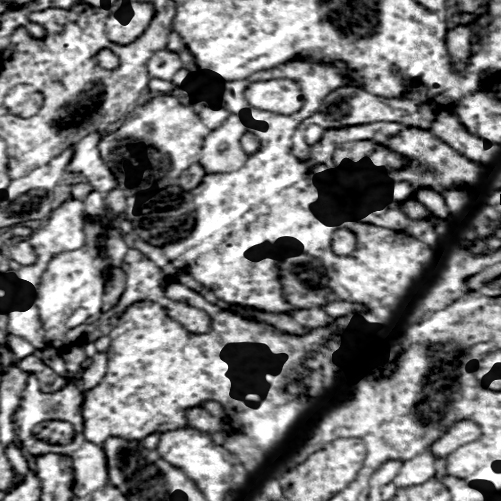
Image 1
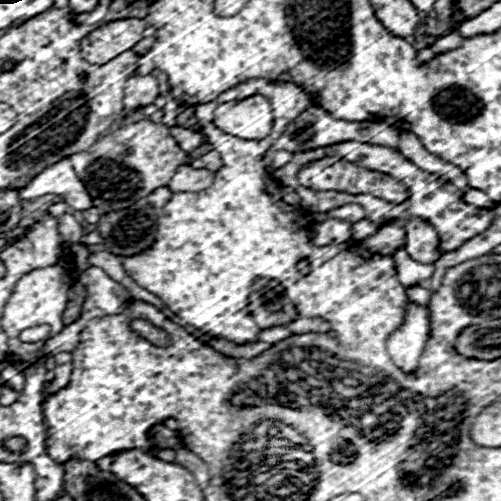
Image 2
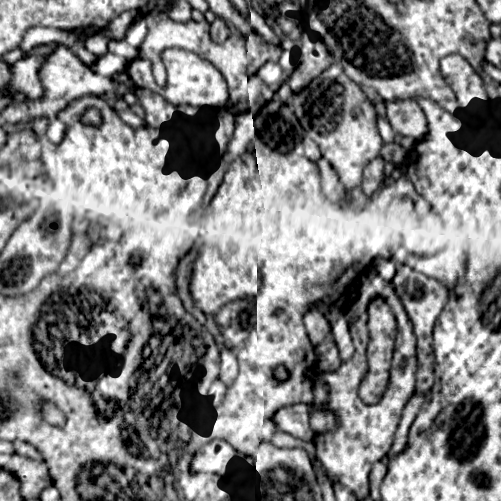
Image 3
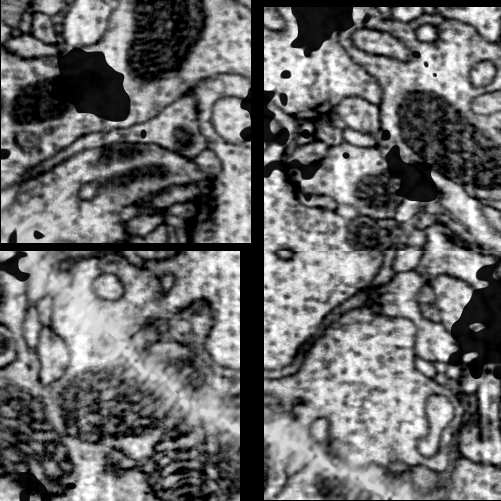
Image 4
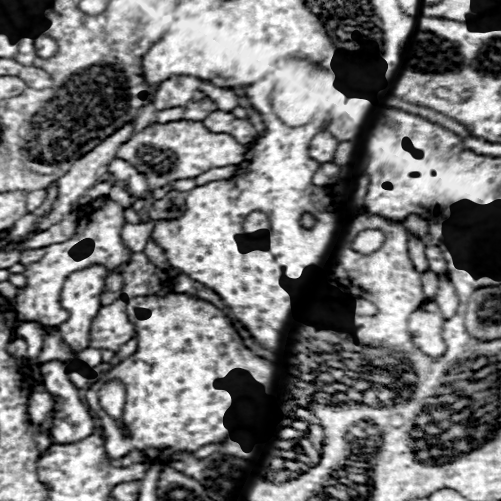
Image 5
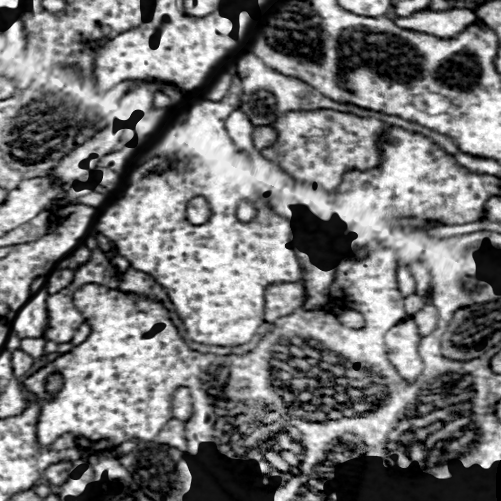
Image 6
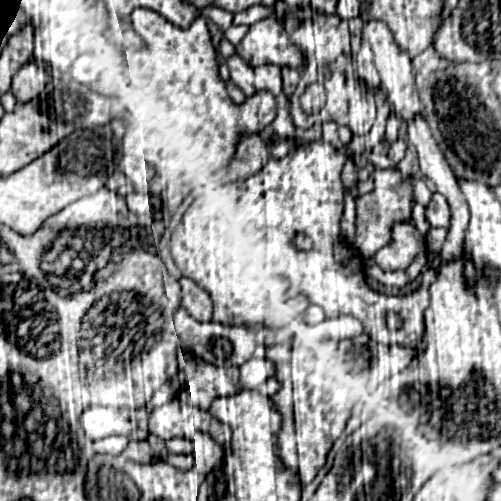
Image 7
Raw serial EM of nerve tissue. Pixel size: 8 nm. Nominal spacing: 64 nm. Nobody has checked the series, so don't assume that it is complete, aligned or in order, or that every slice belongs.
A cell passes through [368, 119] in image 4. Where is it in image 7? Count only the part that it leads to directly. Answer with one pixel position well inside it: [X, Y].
[436, 215]

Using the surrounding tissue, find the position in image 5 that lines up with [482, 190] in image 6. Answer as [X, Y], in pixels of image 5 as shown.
[497, 173]

